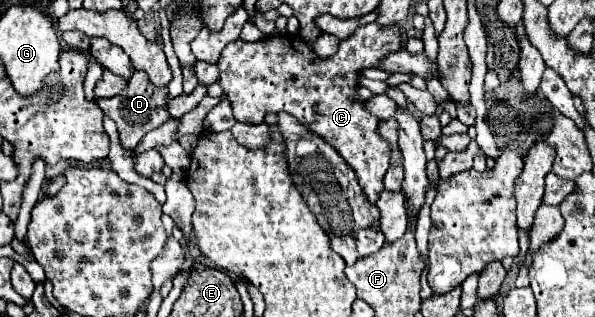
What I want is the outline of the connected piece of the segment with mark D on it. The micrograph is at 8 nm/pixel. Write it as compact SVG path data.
M133 71L133 75L129 77L129 85L119 95L115 95L111 99L95 99L95 103L99 105L99 109L105 115L109 115L117 123L121 147L131 151L131 149L135 149L135 145L139 143L139 139L147 131L163 125L169 119L169 113L165 111L165 97L167 97L167 93L169 93L167 89L153 87L149 83L145 71Z

